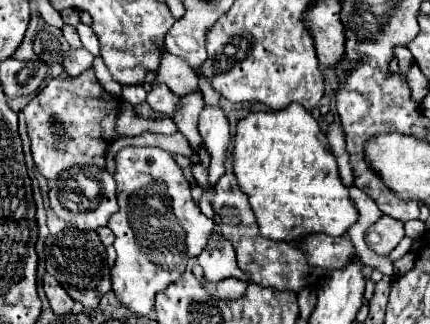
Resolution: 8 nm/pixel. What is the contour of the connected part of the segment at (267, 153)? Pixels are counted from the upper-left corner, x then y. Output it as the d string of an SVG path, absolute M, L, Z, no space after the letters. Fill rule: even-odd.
M291 104L281 112L251 112L239 120L233 146L233 174L239 188L249 196L255 212L259 234L279 242L299 242L307 234L323 232L327 236L343 236L357 220L357 208L349 202L349 192L341 184L337 160L329 150L327 136L323 136L317 120L299 104Z

